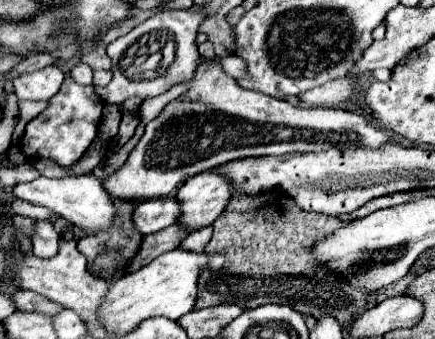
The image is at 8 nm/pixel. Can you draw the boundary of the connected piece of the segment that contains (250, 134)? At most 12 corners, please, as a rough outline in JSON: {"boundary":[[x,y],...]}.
{"boundary":[[218,58],[104,188],[170,196],[248,156],[394,142],[342,108],[244,90]]}

